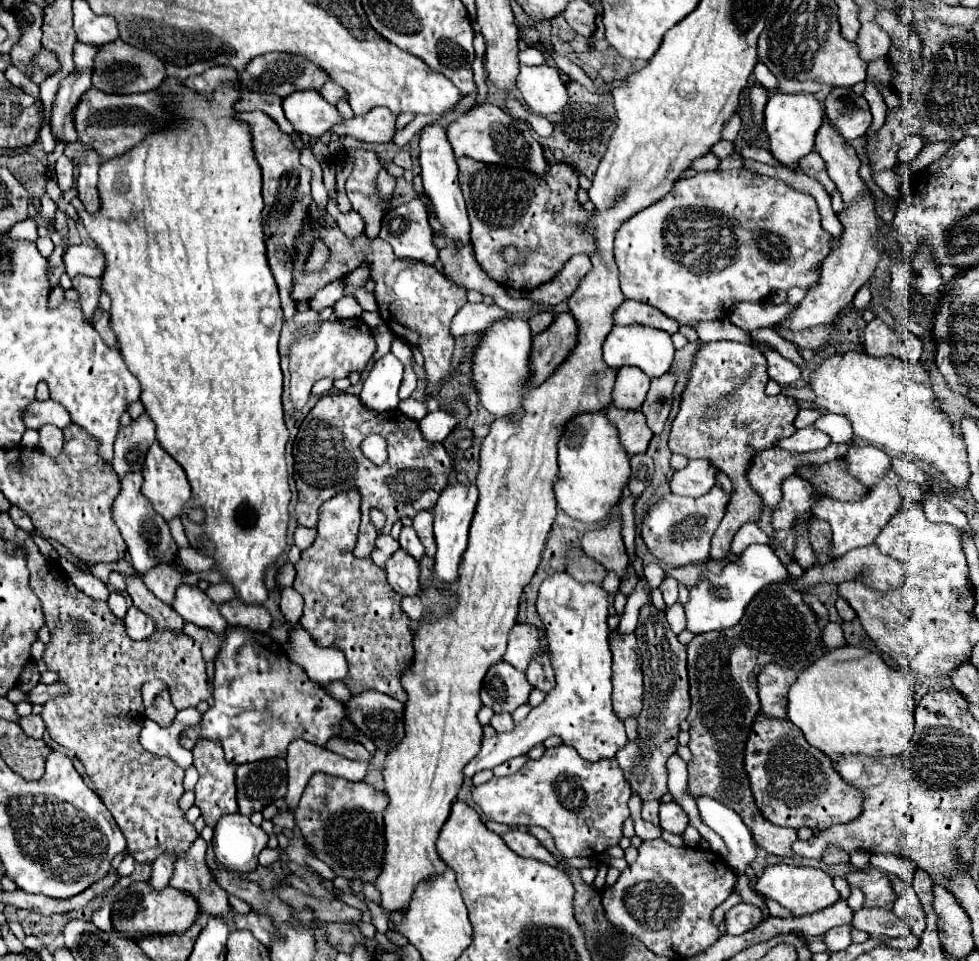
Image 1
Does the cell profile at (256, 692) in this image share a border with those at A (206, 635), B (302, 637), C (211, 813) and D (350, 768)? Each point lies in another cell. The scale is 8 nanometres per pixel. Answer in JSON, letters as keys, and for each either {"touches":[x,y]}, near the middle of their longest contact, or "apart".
{"A":{"touches":[218,650]},"B":{"touches":[300,667]},"C":{"touches":[221,748]},"D":{"touches":[303,740]}}

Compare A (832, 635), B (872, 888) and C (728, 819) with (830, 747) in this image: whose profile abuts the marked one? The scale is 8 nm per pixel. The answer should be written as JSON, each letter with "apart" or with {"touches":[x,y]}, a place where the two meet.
{"A":{"touches":[837,647]},"B":"apart","C":"apart"}

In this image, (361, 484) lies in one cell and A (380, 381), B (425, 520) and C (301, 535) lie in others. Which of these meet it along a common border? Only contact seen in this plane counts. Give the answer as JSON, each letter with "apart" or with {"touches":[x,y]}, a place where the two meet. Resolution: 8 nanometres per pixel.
{"A":{"touches":[374,410]},"B":{"touches":[421,510]},"C":{"touches":[306,526]}}

